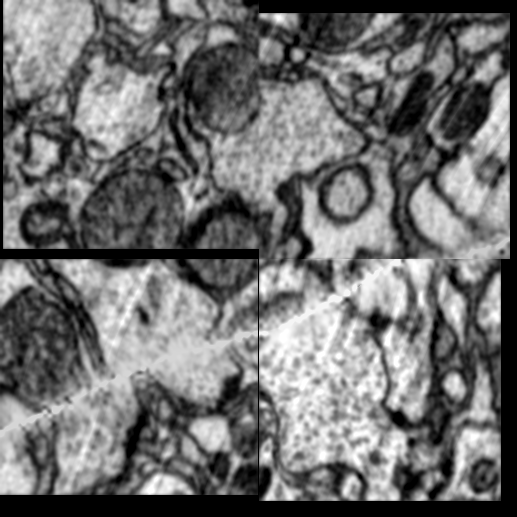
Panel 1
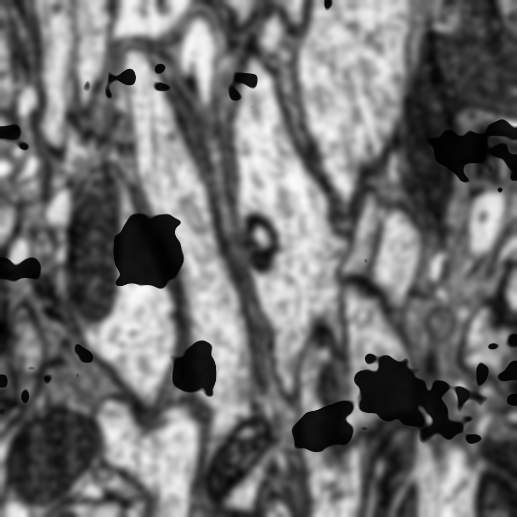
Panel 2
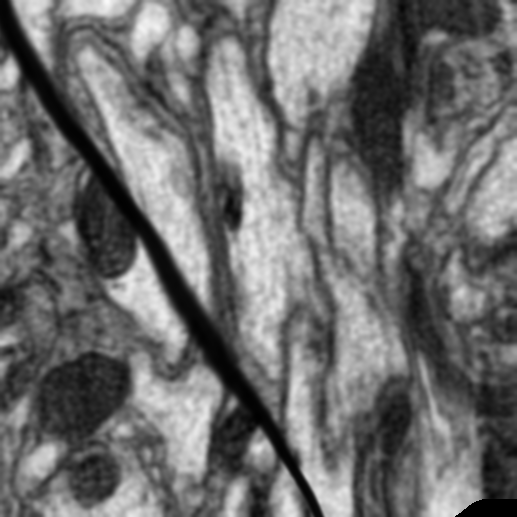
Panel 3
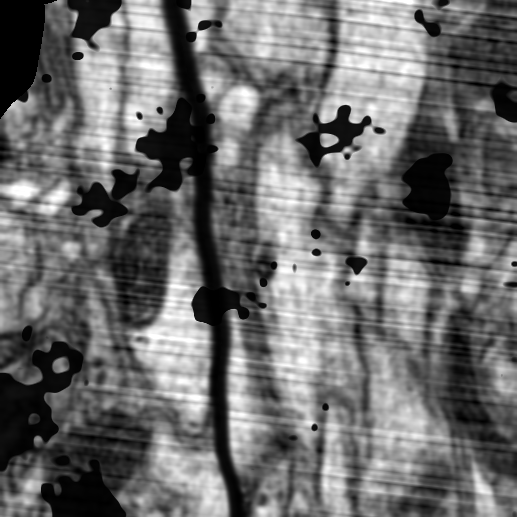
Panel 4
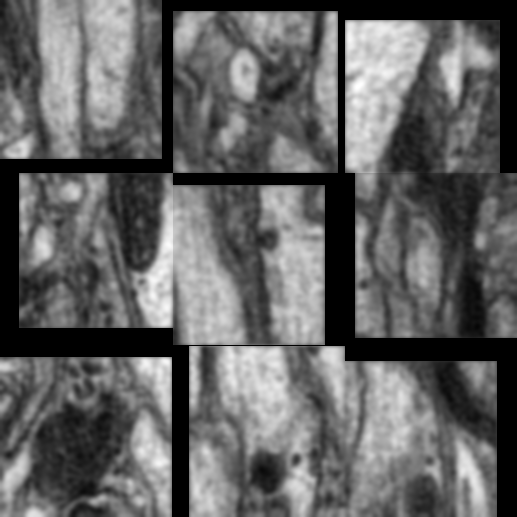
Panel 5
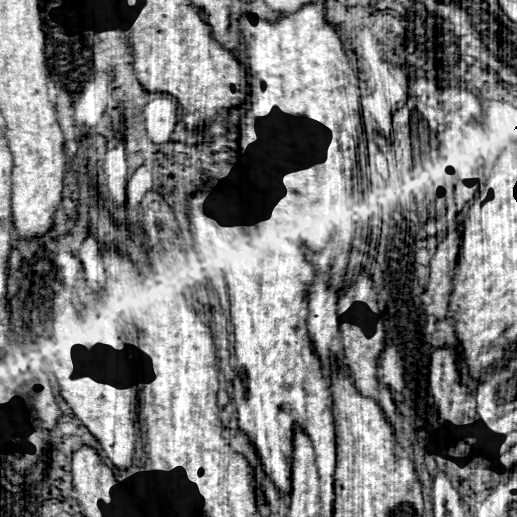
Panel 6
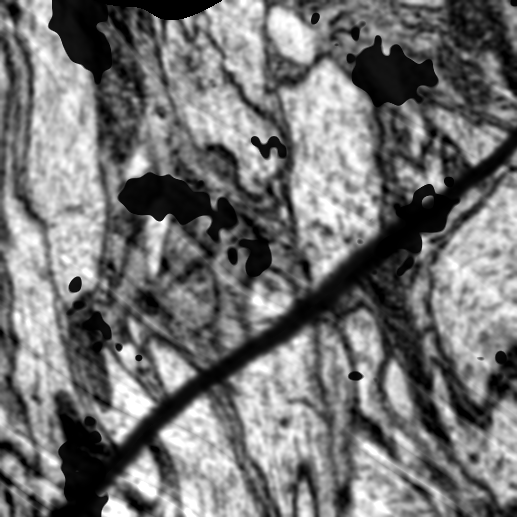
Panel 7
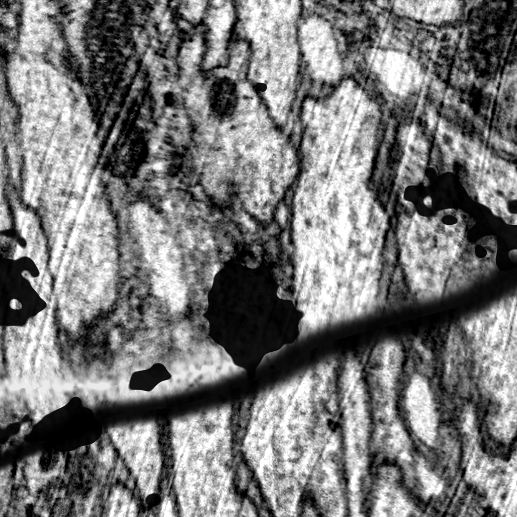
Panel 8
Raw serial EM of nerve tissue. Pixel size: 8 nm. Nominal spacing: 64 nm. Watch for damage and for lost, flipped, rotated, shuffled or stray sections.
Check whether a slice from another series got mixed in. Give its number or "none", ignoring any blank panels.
1

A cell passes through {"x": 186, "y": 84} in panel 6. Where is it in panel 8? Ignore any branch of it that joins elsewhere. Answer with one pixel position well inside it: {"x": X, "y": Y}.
{"x": 238, "y": 155}

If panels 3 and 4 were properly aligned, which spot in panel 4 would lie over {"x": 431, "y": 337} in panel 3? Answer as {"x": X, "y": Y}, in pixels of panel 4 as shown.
{"x": 476, "y": 409}

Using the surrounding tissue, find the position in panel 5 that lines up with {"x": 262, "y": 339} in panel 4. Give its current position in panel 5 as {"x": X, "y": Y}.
{"x": 266, "y": 307}

